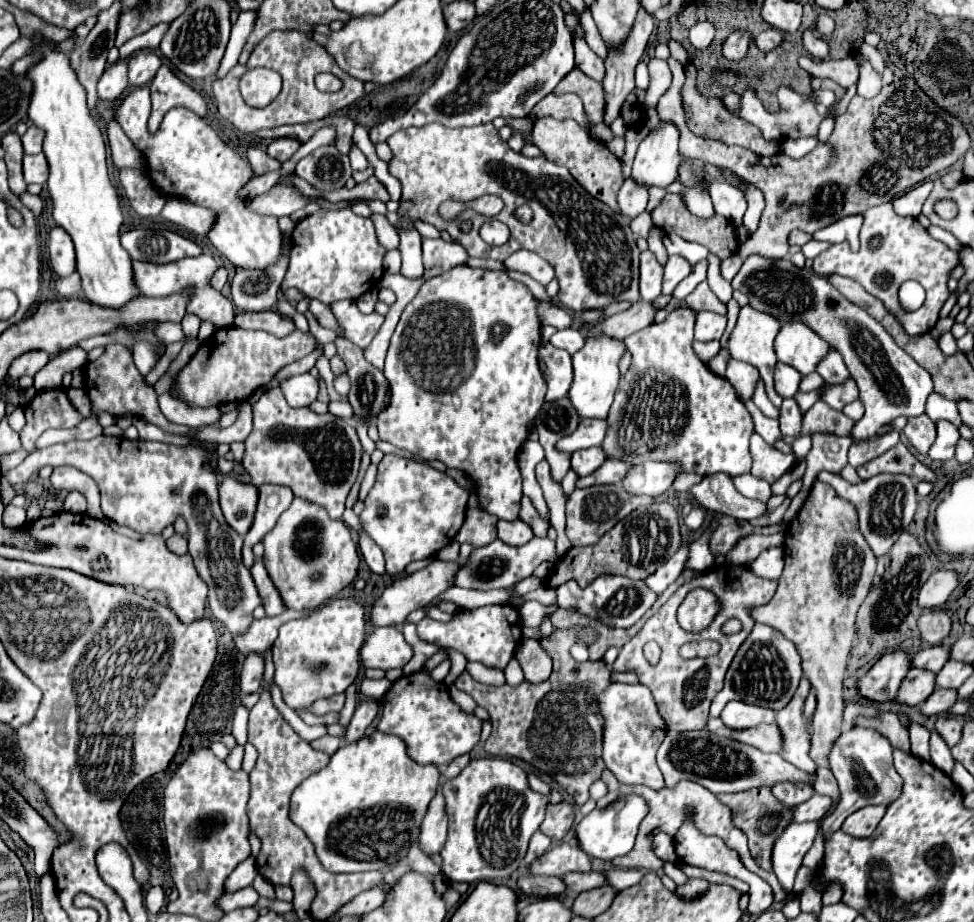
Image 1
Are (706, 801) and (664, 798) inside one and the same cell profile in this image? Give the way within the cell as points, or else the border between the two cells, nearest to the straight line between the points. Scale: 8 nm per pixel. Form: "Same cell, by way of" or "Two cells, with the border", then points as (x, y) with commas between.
Same cell, by way of (686, 792)

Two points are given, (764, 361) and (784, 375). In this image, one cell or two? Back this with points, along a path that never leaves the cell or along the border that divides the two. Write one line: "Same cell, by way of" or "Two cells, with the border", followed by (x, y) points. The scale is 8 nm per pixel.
Two cells, with the border (778, 362), (774, 370), (774, 388), (775, 391), (784, 400)

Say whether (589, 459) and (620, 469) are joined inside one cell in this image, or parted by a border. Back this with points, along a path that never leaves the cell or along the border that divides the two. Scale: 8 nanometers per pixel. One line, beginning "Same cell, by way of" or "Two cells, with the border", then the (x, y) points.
Two cells, with the border (578, 478), (583, 478), (587, 475), (591, 475), (591, 473), (599, 469), (599, 467), (601, 467), (601, 465), (603, 465), (603, 463), (606, 460)

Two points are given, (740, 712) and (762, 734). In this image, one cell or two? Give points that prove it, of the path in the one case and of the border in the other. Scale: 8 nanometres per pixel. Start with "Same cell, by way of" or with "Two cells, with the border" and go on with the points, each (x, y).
Two cells, with the border (731, 734), (735, 731), (744, 731), (745, 729), (756, 727), (761, 723), (771, 724), (776, 722)

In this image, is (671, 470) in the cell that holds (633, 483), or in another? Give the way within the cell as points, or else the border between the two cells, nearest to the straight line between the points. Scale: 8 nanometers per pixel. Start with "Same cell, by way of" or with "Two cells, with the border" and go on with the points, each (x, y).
Same cell, by way of (648, 484)

